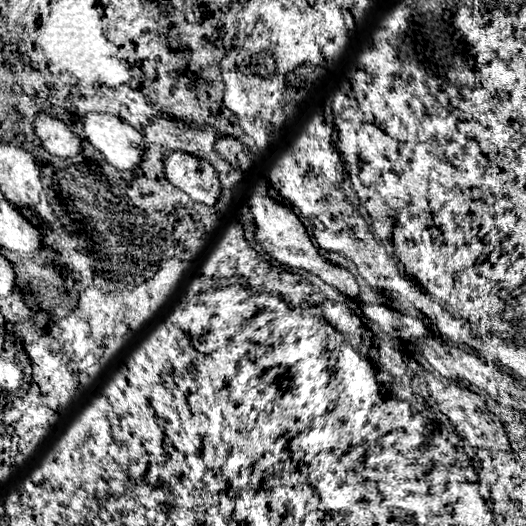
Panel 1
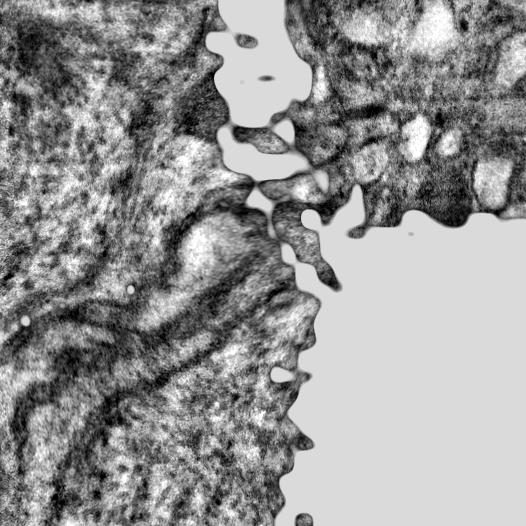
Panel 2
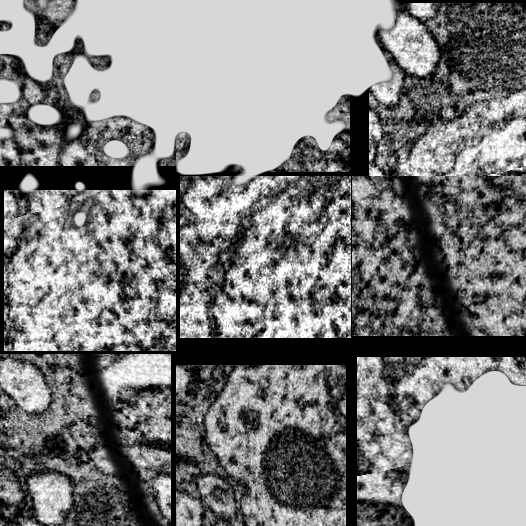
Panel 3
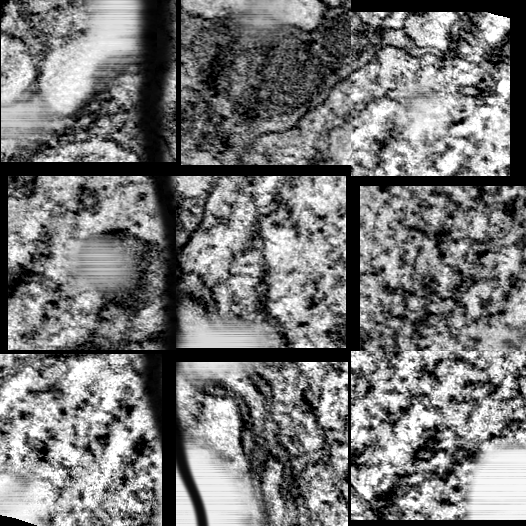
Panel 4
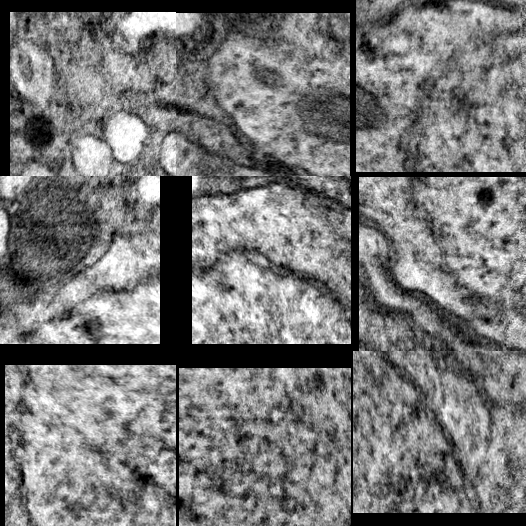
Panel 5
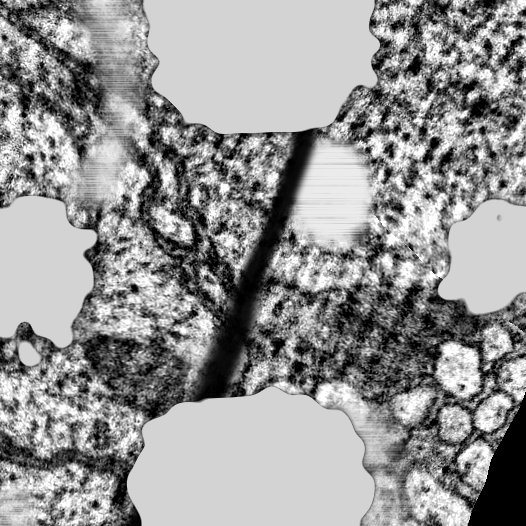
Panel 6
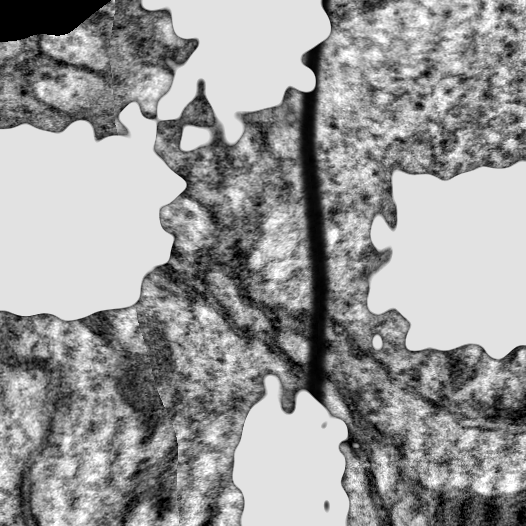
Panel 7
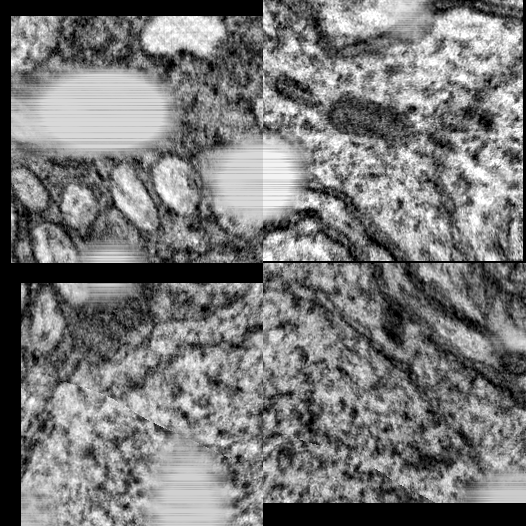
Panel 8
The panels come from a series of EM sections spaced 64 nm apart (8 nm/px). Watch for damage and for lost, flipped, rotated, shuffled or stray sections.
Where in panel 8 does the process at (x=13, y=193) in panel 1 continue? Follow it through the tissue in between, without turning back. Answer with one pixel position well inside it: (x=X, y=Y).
(x=79, y=206)

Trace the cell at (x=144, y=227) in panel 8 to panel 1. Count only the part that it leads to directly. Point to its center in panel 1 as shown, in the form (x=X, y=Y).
(x=59, y=141)

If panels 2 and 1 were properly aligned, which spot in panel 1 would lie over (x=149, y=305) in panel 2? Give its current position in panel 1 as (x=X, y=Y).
(x=352, y=277)

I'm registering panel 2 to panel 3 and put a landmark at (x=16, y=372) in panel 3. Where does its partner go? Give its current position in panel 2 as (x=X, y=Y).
(x=513, y=51)

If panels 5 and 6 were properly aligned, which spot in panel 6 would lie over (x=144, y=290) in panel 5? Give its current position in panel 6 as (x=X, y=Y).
(x=308, y=242)

